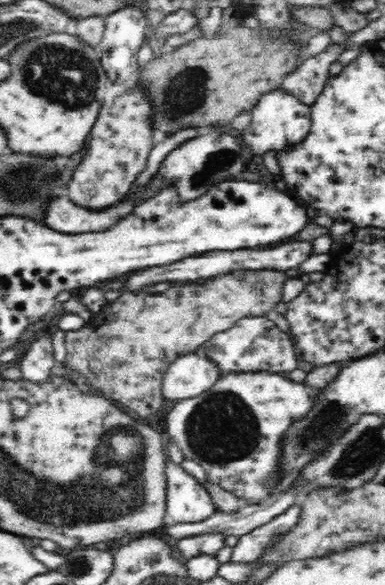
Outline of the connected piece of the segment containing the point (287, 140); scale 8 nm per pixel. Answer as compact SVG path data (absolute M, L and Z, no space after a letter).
M274 88L263 94L251 110L251 124L240 136L254 155L263 156L268 151L280 151L285 145L299 144L309 134L310 106L300 102L284 89Z

